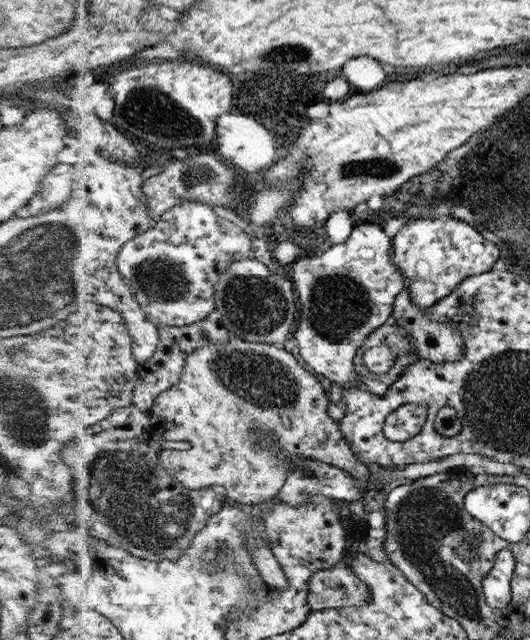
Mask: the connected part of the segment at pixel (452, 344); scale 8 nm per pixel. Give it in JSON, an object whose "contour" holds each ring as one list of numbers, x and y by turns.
{"contour":[[405,288,397,297,393,320,407,334,411,346,416,349,422,362,445,365,460,360,464,355,464,335,459,334,459,330,457,330,457,326,454,323,431,322,424,316,427,311,428,309,423,309,417,306,417,303,413,302,413,295]]}

